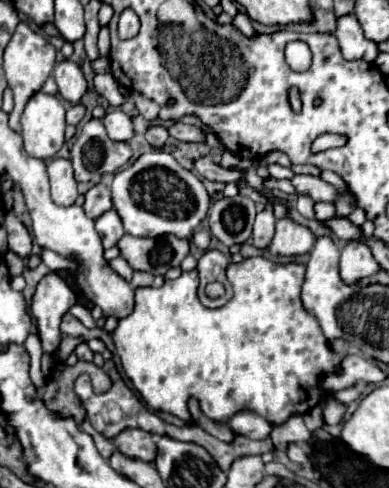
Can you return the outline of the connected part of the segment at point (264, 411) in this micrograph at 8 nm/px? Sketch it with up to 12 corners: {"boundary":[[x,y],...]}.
{"boundary":[[304,265],[136,289],[112,333],[152,409],[192,425],[310,411],[336,371]]}

